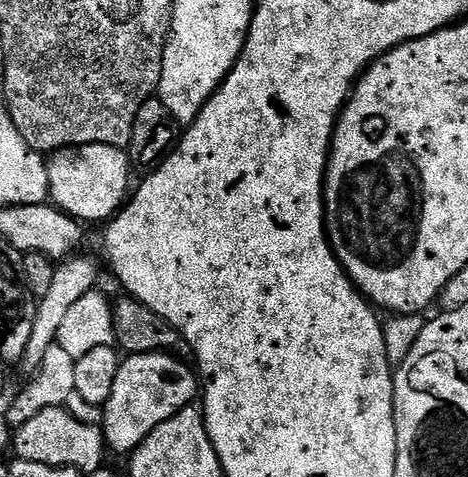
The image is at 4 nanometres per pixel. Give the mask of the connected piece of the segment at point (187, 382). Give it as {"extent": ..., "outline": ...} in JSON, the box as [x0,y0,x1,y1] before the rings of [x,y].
{"extent":[100,352,200,455],"outline":[[[169,352],[129,354],[119,364],[116,371],[116,383],[112,383],[112,395],[108,395],[106,404],[101,410],[103,413],[100,428],[106,434],[107,446],[113,452],[115,449],[118,453],[126,453],[125,455],[133,454],[138,445],[144,443],[144,439],[148,439],[148,435],[152,435],[152,431],[156,431],[156,427],[160,427],[160,423],[164,423],[164,419],[172,419],[172,415],[187,408],[193,402],[190,400],[194,396],[195,400],[200,393],[199,378],[191,366],[190,369],[184,362],[177,361]]]}

